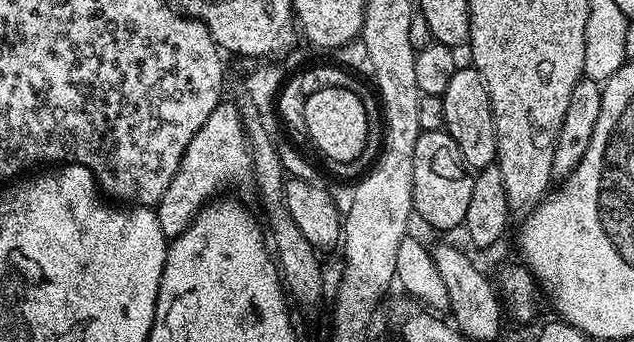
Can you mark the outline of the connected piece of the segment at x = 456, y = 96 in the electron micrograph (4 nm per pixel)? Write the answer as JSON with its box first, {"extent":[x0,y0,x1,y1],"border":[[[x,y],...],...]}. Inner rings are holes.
{"extent":[443,66,497,170],"border":[[[473,66],[456,67],[453,78],[449,78],[449,86],[445,86],[443,105],[445,106],[445,122],[443,128],[457,142],[457,150],[461,150],[461,158],[467,163],[468,169],[478,170],[487,168],[496,163],[495,151],[497,150],[497,134],[493,126],[493,110],[489,102],[489,90],[485,86],[485,78]]]}

